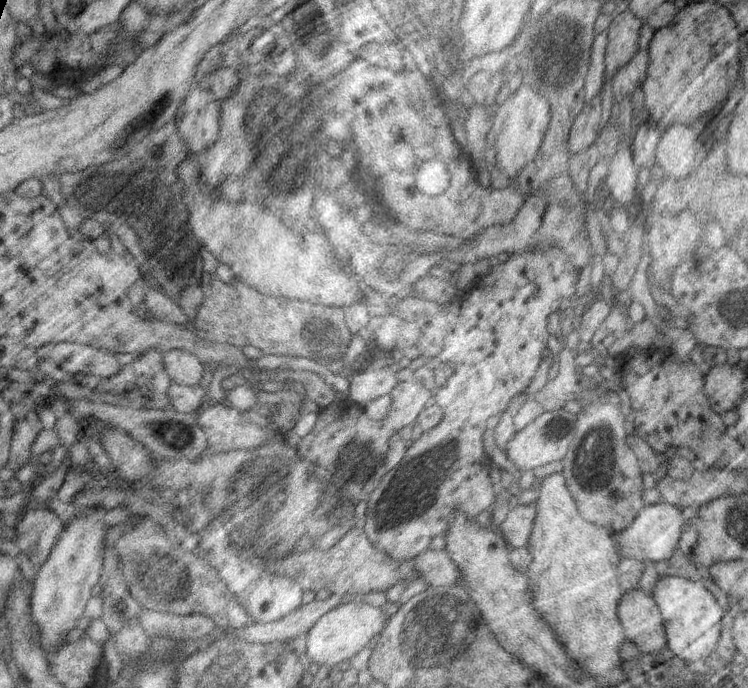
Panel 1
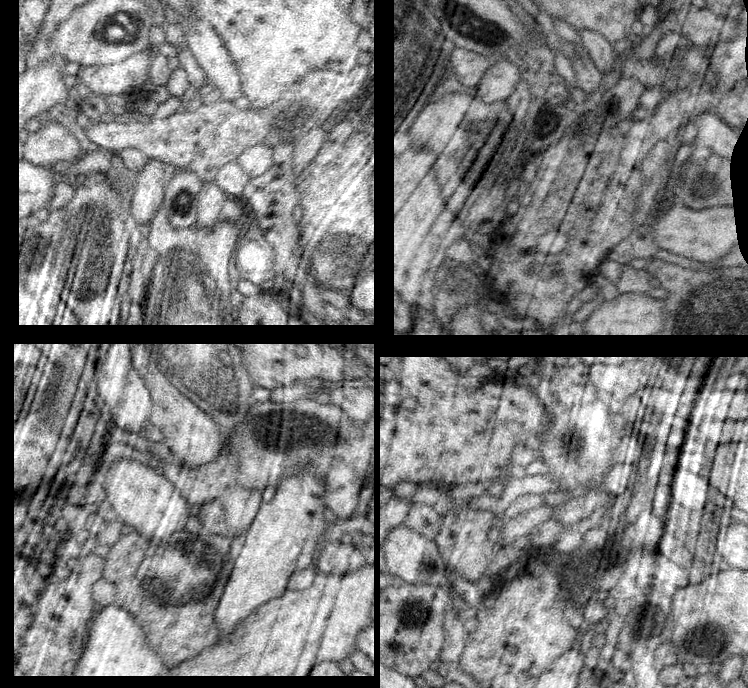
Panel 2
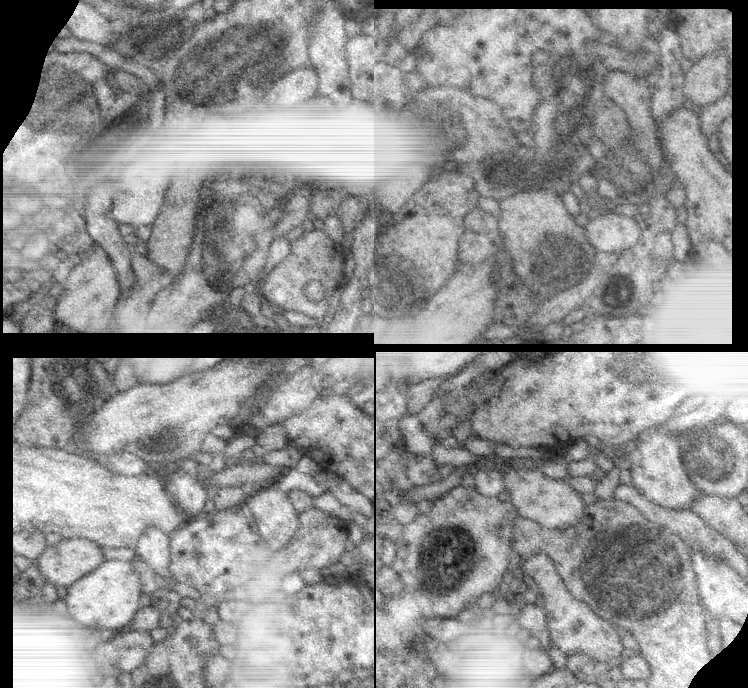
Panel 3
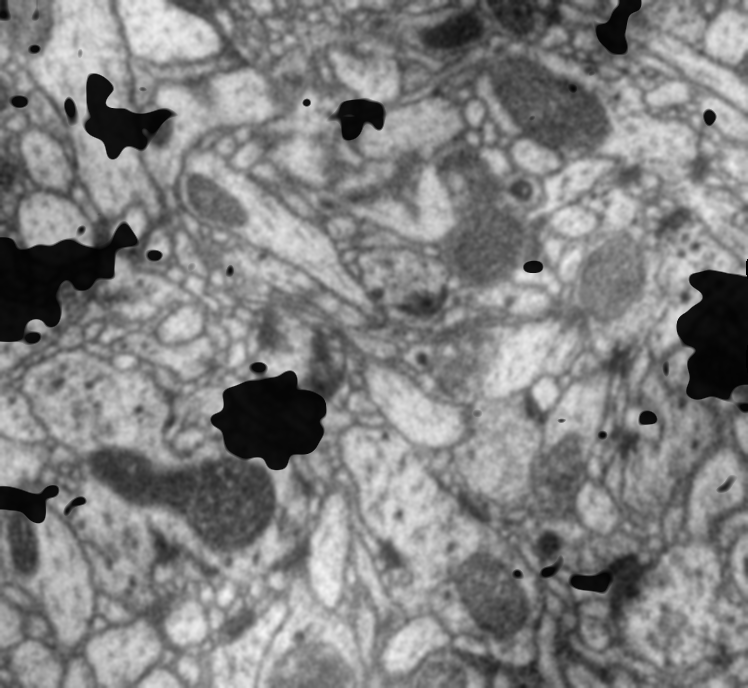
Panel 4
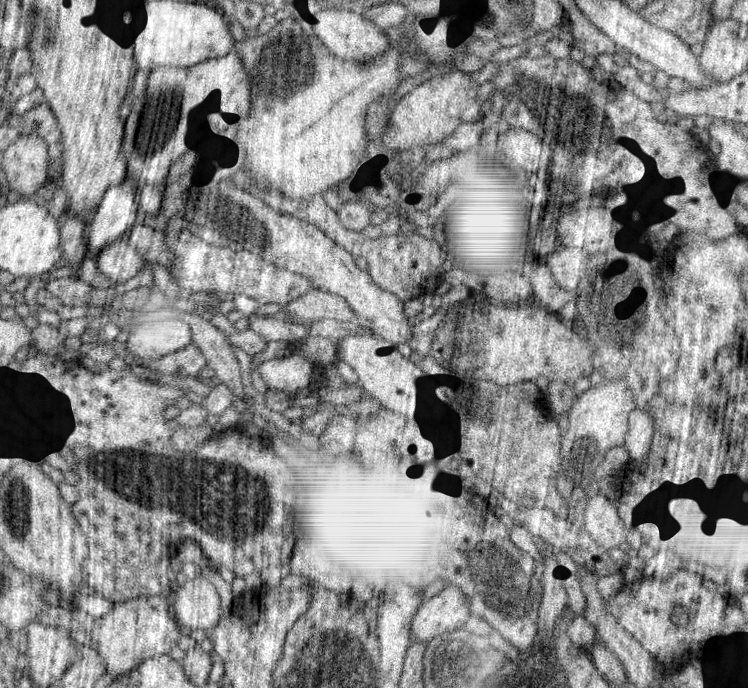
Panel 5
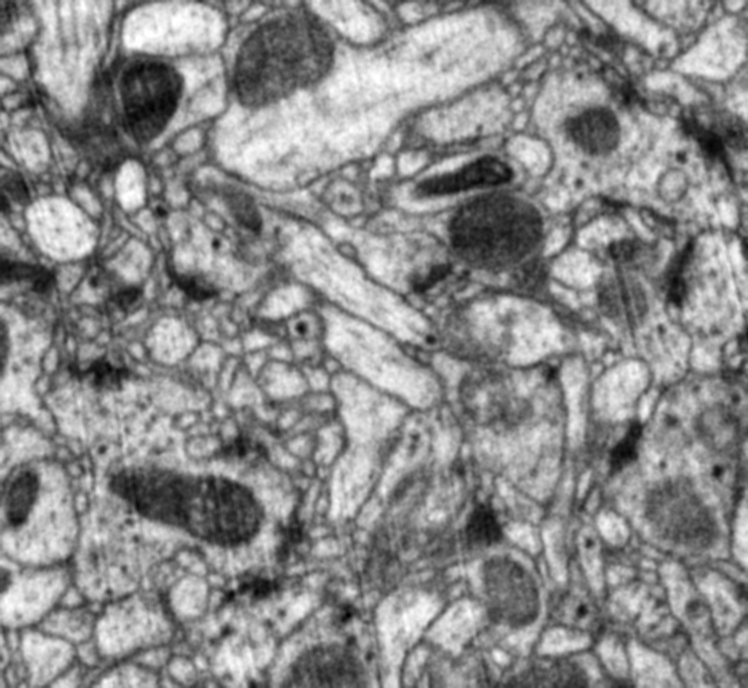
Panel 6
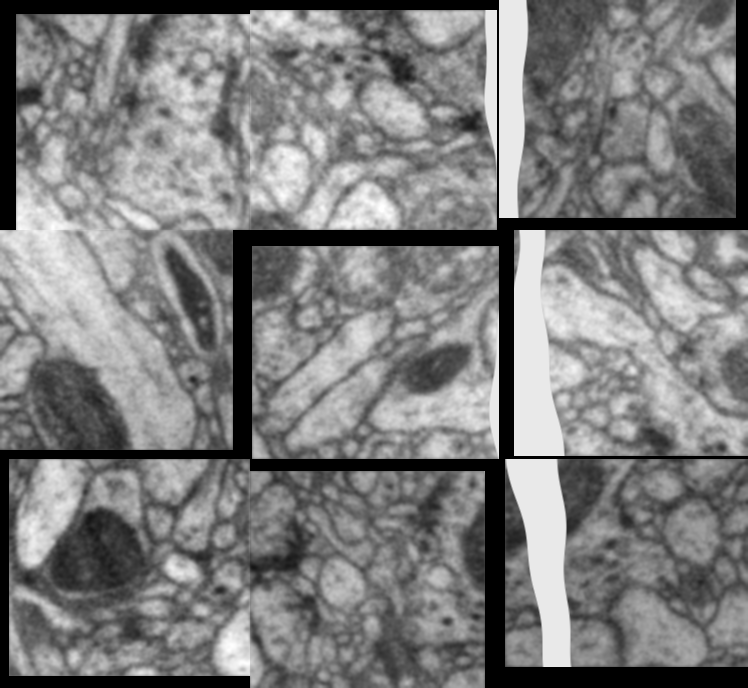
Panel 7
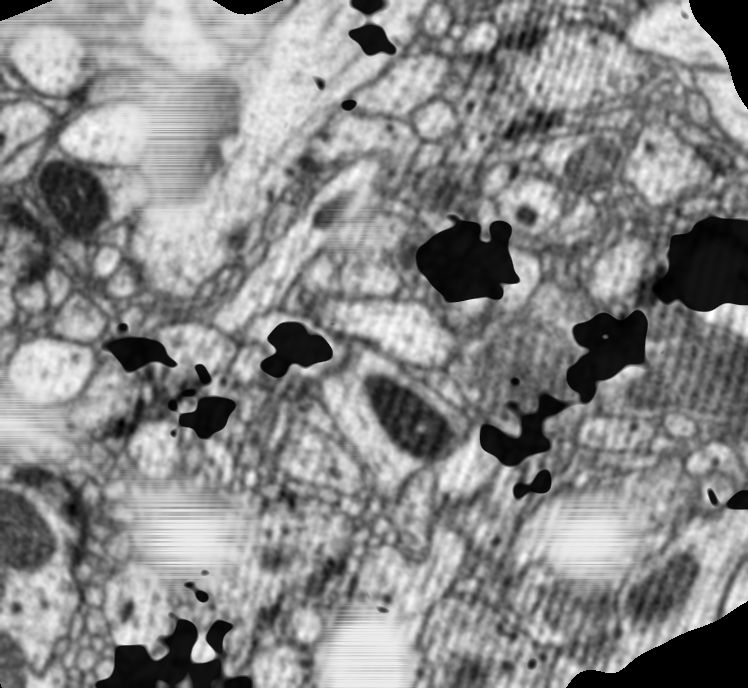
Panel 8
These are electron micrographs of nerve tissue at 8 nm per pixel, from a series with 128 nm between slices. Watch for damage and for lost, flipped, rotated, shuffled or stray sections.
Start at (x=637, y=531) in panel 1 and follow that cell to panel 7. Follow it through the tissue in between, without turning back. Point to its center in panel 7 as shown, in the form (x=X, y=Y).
(x=179, y=566)

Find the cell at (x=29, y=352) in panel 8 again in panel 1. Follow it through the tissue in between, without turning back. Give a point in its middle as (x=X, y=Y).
(x=692, y=616)

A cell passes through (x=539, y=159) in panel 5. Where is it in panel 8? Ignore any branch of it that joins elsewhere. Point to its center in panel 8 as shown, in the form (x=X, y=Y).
(x=436, y=120)

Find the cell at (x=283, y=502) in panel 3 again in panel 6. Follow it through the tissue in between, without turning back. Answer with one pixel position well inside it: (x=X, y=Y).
(x=171, y=340)

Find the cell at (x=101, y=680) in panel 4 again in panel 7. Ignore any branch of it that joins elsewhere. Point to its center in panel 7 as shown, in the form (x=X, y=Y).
(x=693, y=530)

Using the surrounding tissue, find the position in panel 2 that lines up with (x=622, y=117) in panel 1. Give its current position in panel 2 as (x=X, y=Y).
(x=684, y=437)

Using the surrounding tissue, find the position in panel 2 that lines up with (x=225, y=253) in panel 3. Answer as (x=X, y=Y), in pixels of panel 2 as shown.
(x=217, y=381)

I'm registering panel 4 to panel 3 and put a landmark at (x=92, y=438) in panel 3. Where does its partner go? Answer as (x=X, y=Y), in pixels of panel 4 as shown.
(x=166, y=133)

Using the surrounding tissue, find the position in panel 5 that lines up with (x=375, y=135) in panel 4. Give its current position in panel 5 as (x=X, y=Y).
(x=370, y=114)

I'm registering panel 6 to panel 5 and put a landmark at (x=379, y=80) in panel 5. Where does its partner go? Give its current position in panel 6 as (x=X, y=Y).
(x=393, y=78)

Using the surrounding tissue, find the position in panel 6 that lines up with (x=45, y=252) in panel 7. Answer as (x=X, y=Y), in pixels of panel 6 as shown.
(x=479, y=54)

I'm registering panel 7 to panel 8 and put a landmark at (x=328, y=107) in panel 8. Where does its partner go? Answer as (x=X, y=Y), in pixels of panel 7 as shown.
(x=109, y=292)

